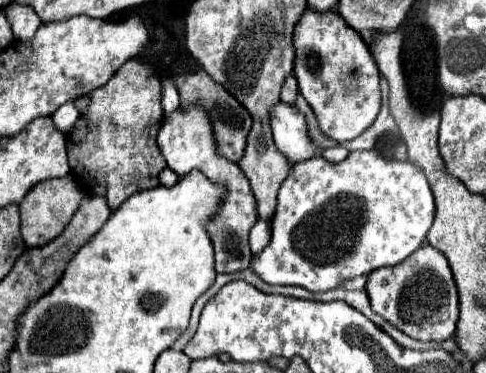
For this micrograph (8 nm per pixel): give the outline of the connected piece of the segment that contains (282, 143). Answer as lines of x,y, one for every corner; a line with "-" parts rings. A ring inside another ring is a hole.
278,103
272,111
272,131
274,131
274,143
278,151
292,163
302,163
312,157
324,157
330,163
340,163
346,159
348,149
342,145
320,149
308,135
308,125
304,115
292,107

